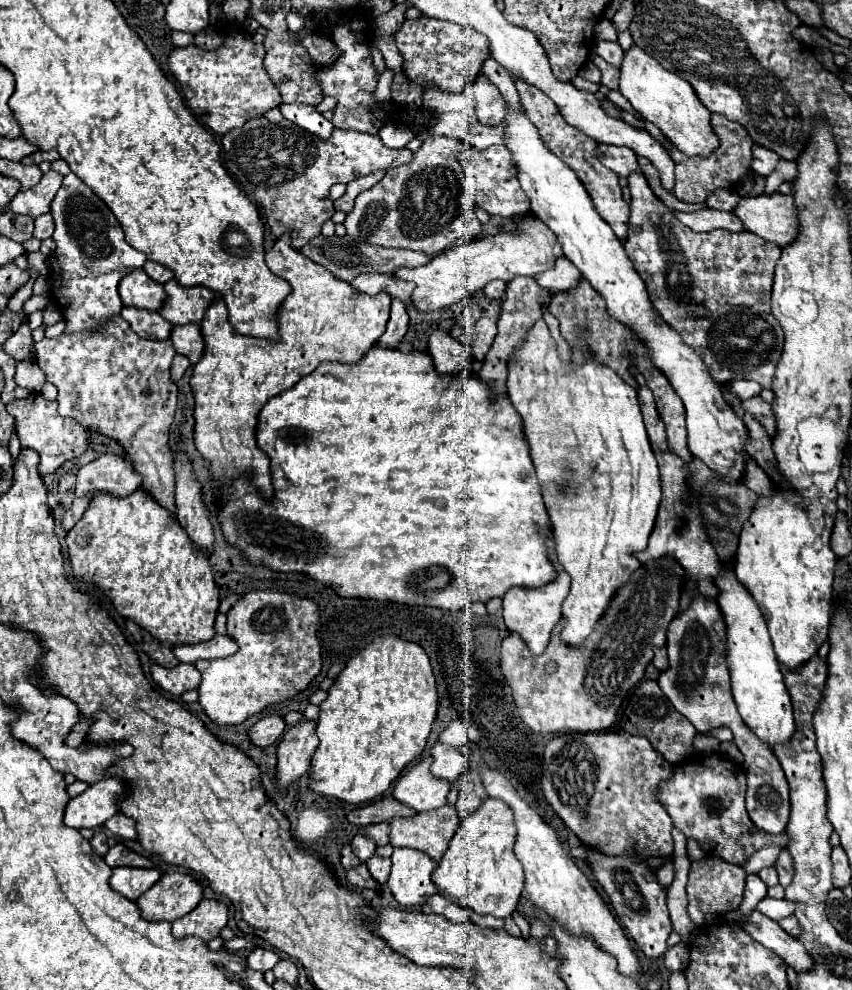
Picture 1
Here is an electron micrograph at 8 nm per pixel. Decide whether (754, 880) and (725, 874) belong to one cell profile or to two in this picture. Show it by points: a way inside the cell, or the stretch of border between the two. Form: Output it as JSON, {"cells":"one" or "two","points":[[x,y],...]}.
{"cells":"two","points":[[721,917],[723,915],[726,915],[728,912],[737,910],[738,906],[740,906],[740,904],[743,902],[747,874]]}

